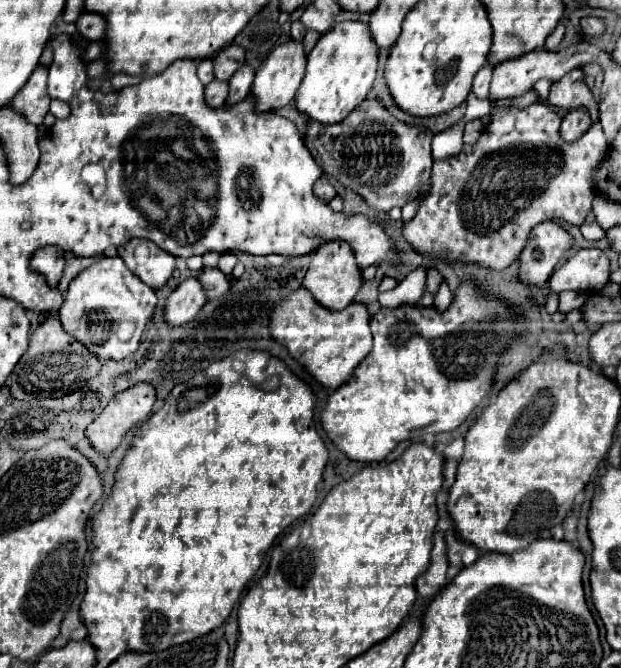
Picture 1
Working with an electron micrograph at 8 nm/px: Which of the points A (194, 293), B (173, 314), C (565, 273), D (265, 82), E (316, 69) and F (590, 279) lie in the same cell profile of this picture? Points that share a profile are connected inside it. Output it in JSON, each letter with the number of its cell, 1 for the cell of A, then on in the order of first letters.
{"A":1,"B":1,"C":2,"D":3,"E":4,"F":2}

